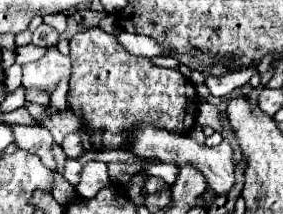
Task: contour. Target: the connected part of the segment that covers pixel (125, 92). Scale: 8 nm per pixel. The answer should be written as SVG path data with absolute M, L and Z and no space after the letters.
M100 27L76 33L70 39L72 77L68 89L70 107L80 107L90 131L102 133L104 151L126 151L134 125L154 125L176 135L188 135L196 123L198 95L182 73L154 65L146 57L134 57Z

